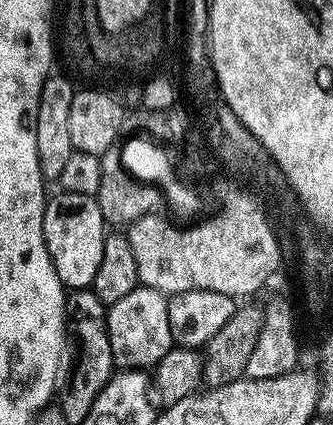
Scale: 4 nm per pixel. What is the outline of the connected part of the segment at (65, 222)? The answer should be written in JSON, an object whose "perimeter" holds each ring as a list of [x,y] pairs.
{"perimeter":[[[61,191],[45,204],[43,213],[43,237],[51,265],[59,273],[59,281],[66,289],[89,289],[95,281],[95,272],[103,257],[103,241],[107,224],[96,198],[83,193]]]}

